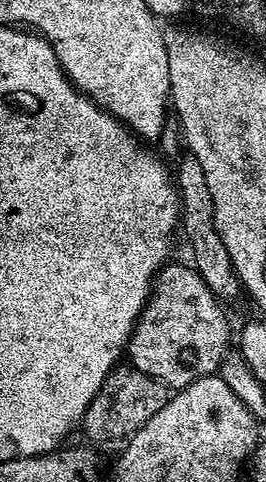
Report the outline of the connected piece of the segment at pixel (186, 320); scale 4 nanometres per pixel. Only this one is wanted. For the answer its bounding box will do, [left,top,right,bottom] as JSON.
[126,264,229,391]

